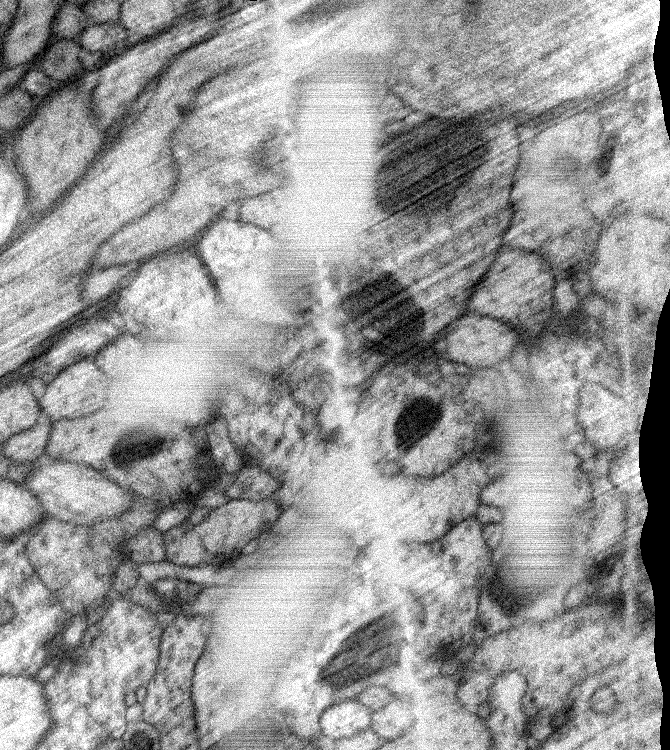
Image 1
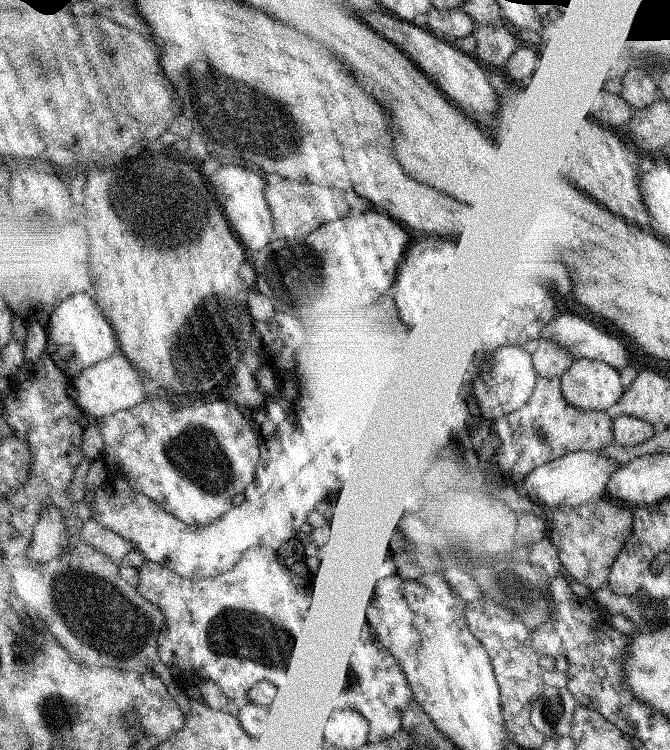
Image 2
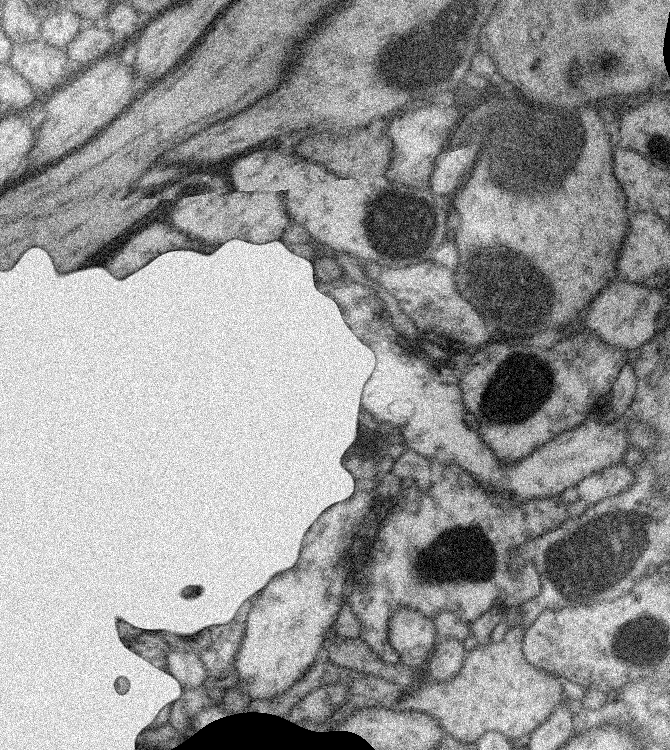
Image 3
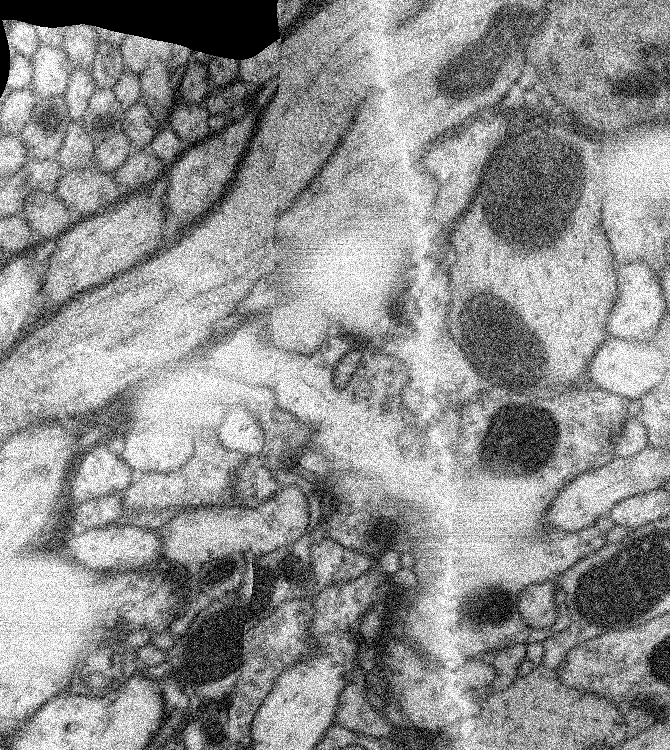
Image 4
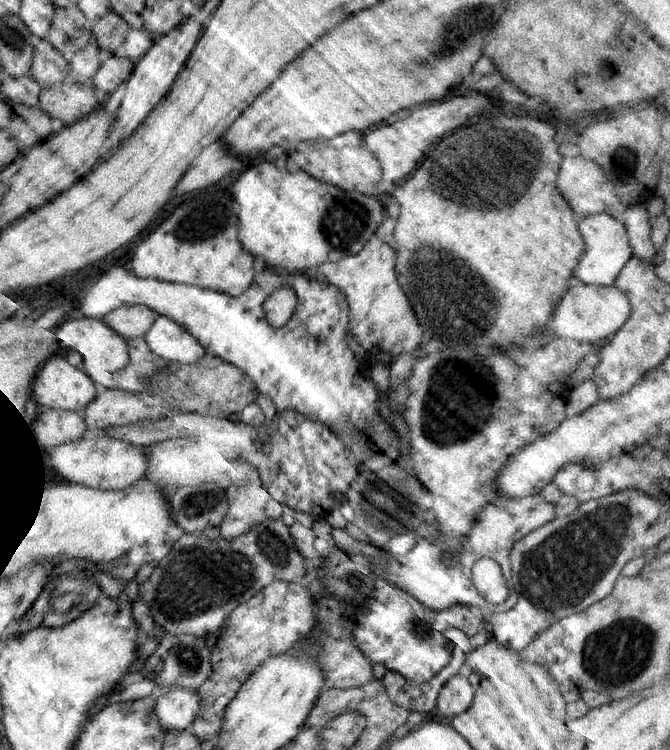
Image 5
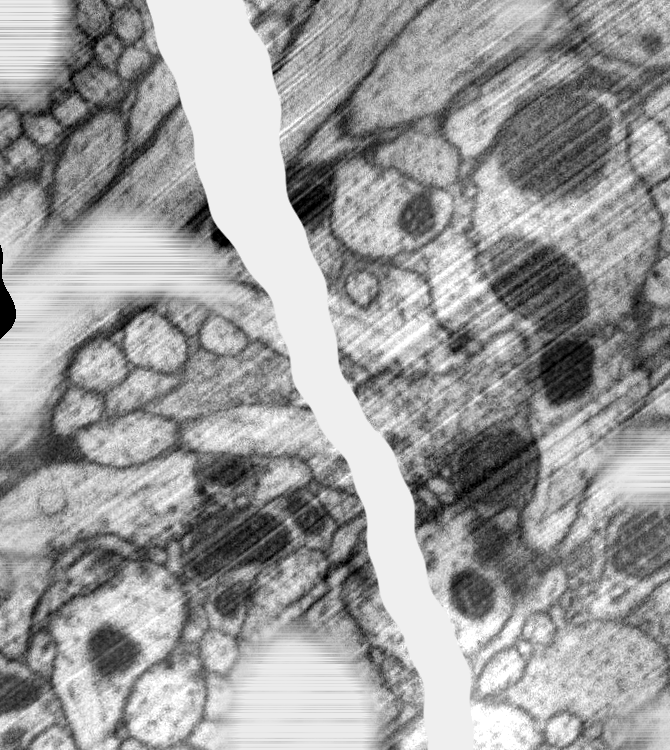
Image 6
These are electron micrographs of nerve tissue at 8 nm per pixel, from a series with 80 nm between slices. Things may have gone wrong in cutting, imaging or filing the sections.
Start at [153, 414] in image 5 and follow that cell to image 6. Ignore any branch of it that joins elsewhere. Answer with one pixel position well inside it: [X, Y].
[140, 387]

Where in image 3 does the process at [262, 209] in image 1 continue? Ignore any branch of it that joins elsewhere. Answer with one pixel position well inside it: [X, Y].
[361, 160]

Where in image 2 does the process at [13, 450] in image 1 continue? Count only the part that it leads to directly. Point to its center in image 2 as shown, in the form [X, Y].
[627, 432]

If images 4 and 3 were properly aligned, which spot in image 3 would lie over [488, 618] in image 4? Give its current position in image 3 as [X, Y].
[471, 569]

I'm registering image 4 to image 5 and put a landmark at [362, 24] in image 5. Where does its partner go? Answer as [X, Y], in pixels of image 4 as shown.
[424, 34]

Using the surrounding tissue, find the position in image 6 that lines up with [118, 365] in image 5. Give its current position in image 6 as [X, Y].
[172, 358]

